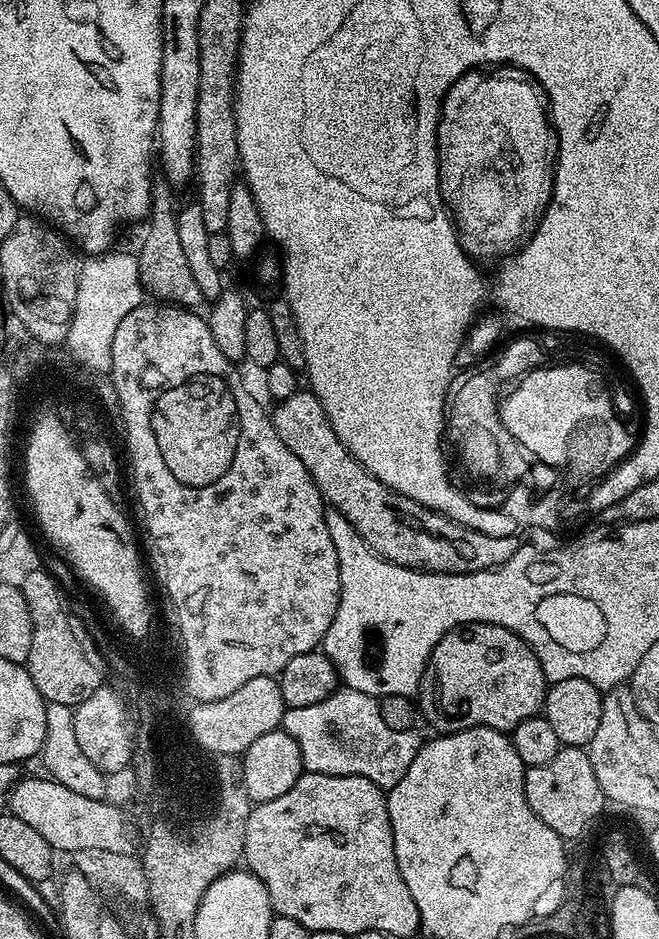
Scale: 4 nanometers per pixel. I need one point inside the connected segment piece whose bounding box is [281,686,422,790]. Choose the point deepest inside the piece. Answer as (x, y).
(344, 735)

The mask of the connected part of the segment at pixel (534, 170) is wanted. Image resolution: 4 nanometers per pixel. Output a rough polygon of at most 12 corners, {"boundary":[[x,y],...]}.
{"boundary":[[467,72],[440,106],[444,202],[473,257],[519,252],[552,200],[540,85]]}

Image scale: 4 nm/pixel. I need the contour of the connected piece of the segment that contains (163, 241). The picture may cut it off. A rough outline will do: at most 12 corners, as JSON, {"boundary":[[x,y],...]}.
{"boundary":[[153,179],[140,284],[161,303],[203,296],[179,241],[175,189]]}

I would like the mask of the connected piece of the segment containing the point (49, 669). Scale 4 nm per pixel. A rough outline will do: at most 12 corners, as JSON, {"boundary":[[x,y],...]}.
{"boundary":[[43,567],[23,590],[26,665],[47,703],[106,684],[104,653]]}

